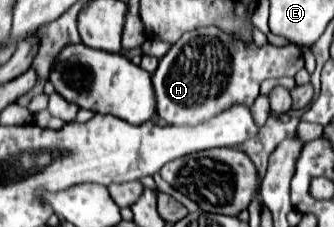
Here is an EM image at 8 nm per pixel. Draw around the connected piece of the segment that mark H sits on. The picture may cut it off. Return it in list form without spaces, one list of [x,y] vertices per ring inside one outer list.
[[[214,25],[184,33],[184,37],[180,37],[172,49],[170,47],[169,43],[148,39],[141,46],[144,54],[162,58],[152,75],[152,85],[156,91],[158,117],[170,125],[200,123],[236,103],[252,107],[262,81],[294,77],[304,67],[302,51],[296,45],[258,47],[254,41],[246,43]]]

